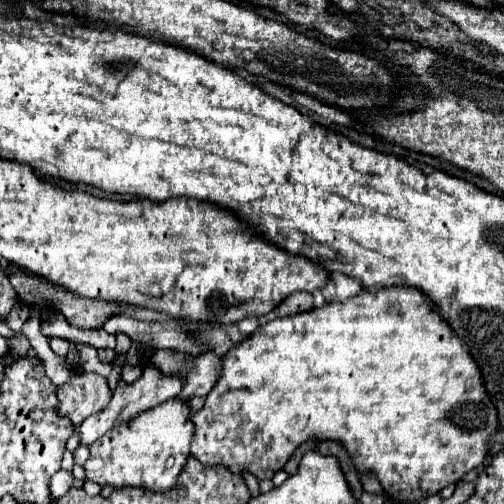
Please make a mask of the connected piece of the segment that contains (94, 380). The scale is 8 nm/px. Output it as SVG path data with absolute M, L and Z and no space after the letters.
M80 370L66 384L58 386L56 396L60 400L56 412L60 412L60 416L72 418L74 426L80 426L90 414L108 406L112 390L104 376Z

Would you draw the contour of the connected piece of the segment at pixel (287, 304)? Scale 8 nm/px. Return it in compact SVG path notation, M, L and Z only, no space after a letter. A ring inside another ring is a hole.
M294 292L276 306L276 316L290 316L314 308L314 298L308 292Z

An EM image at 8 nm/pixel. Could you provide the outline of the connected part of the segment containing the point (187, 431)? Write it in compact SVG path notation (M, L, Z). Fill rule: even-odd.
M172 398L156 408L150 408L148 412L140 412L136 420L128 420L128 424L112 428L108 436L100 436L96 444L90 444L90 458L84 464L86 480L92 480L100 486L142 486L154 492L168 492L168 488L176 484L176 478L190 454L190 440L194 436L190 416L192 410L188 400Z

